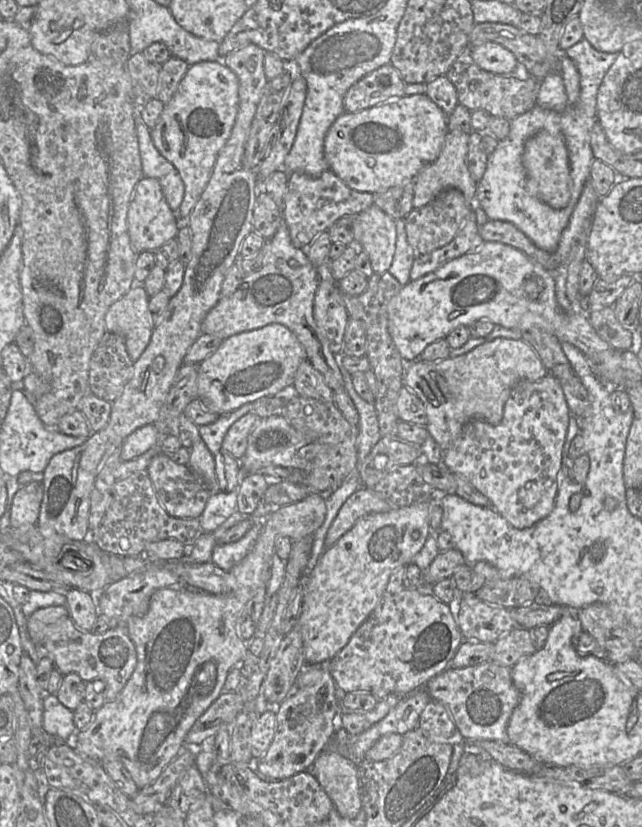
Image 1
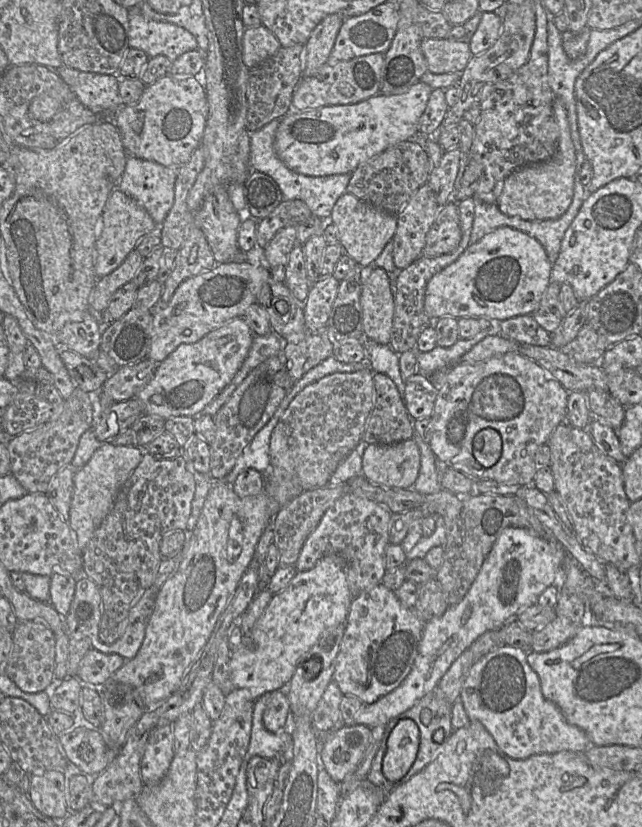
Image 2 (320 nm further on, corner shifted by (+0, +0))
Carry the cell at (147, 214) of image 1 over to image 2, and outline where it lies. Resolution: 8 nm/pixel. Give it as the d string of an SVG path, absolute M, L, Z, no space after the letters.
M114 189L105 204L101 219L98 221L94 269L102 278L117 269L138 242L147 234L158 232L159 226L149 213L131 196Z

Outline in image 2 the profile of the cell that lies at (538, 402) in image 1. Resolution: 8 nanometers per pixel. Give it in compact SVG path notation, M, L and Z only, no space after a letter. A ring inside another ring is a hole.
M518 352L505 353L501 356L493 357L473 365L457 363L453 367L450 367L444 373L444 375L441 373L435 373L434 375L441 375L441 386L438 387L438 395L434 404L432 416L430 418L432 422L432 438L429 442L429 445L434 455L443 461L449 468L460 471L475 481L493 480L498 483L508 485L532 485L537 470L537 466L534 461L535 453L541 445L545 445L547 443L554 429L566 420L567 400L569 392L564 387L562 387L560 383L539 364L522 356ZM486 428L492 428L496 430L502 439L501 457L498 462L490 468L482 467L476 461L473 455L473 439L479 431Z

